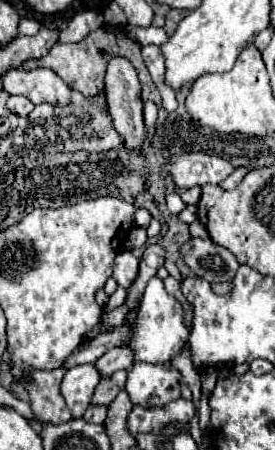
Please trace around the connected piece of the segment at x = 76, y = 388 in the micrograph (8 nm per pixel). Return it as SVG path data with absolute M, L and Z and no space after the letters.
M81 364L65 372L61 380L61 396L65 398L73 418L81 418L85 414L99 380L101 376L93 364Z

